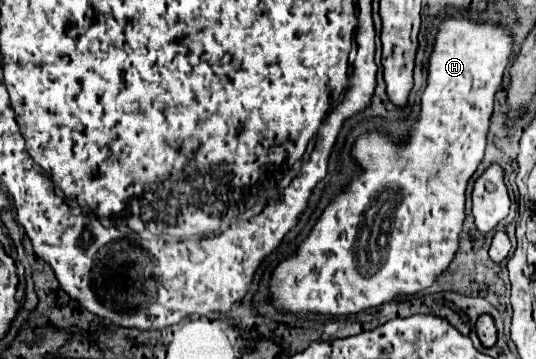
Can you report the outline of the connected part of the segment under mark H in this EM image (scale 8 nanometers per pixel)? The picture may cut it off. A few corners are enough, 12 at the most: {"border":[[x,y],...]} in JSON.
{"border":[[442,22],[410,142],[272,272],[278,308],[354,314],[448,268],[508,30]]}

